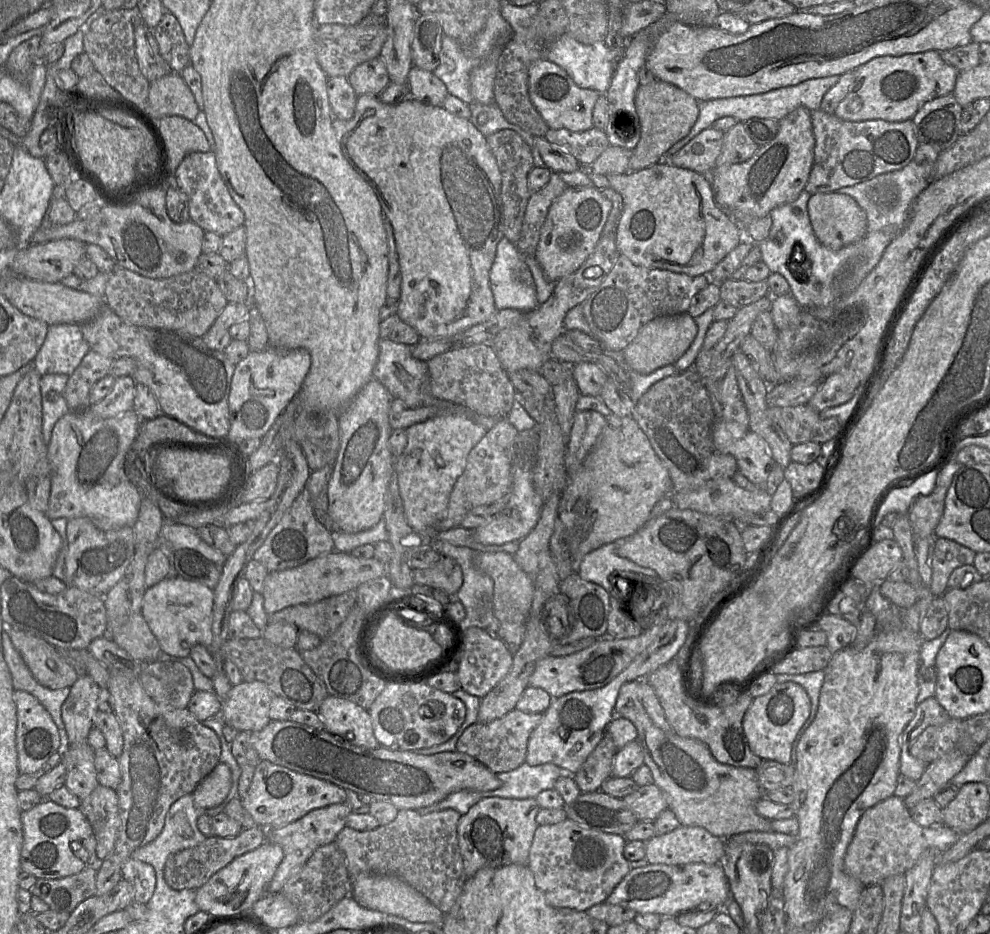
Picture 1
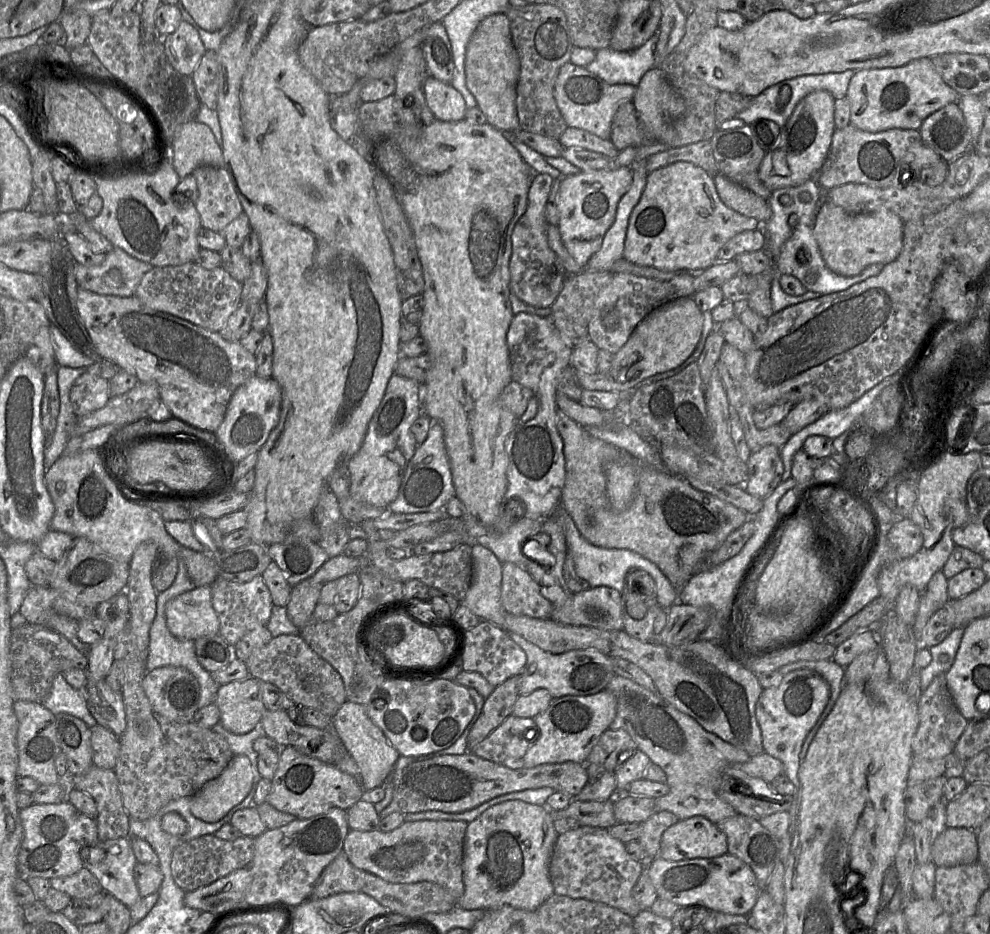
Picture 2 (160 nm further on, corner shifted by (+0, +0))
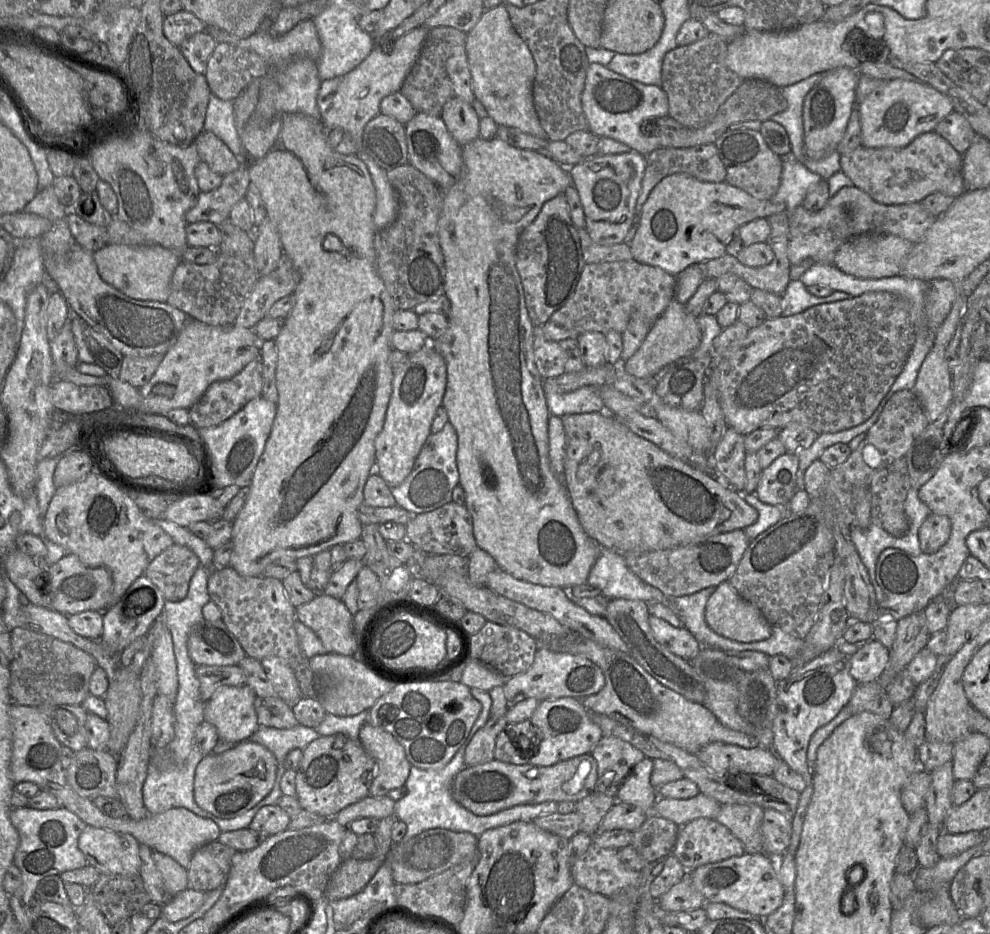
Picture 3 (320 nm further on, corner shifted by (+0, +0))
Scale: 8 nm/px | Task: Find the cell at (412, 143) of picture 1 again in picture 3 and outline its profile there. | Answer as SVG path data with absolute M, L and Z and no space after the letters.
M498 136L492 140L477 138L462 146L463 168L459 178L448 189L443 190L443 206L438 221L438 236L445 261L445 294L451 303L446 332L429 344L444 358L447 367L447 382L442 400L442 407L448 415L448 422L455 428L457 434L456 464L459 473L459 485L465 494L464 505L469 511L473 534L477 547L493 557L499 569L513 577L542 585L570 589L573 586L587 583L587 578L600 550L602 549L591 539L581 527L577 513L572 506L565 485L551 471L549 463L548 410L543 379L539 374L534 359L534 325L529 317L520 276L516 269L516 248L520 233L536 218L544 203L551 198L564 194L566 188L572 185L569 171L555 160L541 155L537 151L514 147Z

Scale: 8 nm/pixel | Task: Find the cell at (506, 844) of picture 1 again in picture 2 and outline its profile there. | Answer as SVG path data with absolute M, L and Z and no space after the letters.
M521 800L505 801L486 809L468 823L464 841L464 894L458 906L493 910L511 906L535 912L554 894L549 864L559 836L550 810Z

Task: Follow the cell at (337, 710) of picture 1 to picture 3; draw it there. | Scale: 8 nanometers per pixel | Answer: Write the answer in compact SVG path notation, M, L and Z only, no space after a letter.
M367 723L361 727L358 739L376 762L376 776L369 794L373 797L386 796L390 791L404 786L412 764L393 735Z

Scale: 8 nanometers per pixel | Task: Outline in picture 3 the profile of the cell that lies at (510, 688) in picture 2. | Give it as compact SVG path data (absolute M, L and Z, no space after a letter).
M505 715L490 716L469 742L464 755L465 764L475 766L494 760L496 738L507 724Z

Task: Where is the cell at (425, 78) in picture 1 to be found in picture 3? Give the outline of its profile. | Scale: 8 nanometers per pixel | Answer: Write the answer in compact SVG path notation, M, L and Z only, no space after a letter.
M457 96L448 100L440 113L455 141L464 146L479 138L479 117L473 106Z

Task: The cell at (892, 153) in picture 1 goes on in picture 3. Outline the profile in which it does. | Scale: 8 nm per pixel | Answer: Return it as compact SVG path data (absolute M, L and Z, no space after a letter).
M934 130L917 136L908 145L901 148L868 148L863 145L842 154L840 170L851 180L852 185L868 194L874 201L885 205L899 205L921 202L926 196L940 192L957 198L966 192L962 176L963 155Z

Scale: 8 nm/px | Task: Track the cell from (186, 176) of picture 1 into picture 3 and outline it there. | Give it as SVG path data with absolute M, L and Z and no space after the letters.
M240 165L236 170L223 176L221 185L209 192L201 192L196 204L185 214L187 224L209 221L220 225L225 221L233 206L245 198L250 184L246 166Z

